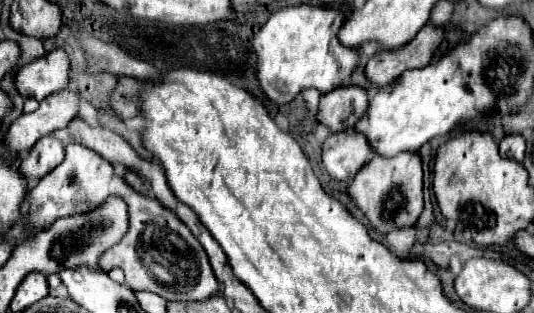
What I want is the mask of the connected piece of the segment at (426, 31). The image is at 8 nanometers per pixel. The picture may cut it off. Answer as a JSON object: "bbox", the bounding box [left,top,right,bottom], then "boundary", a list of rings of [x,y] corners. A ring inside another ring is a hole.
{"bbox":[364,24,442,88],"boundary":[[[426,24],[418,32],[418,36],[410,40],[406,46],[398,50],[384,50],[374,54],[364,66],[364,74],[372,82],[372,86],[382,88],[394,82],[396,78],[400,78],[402,72],[406,70],[428,66],[440,40],[442,40],[442,28]]]}

